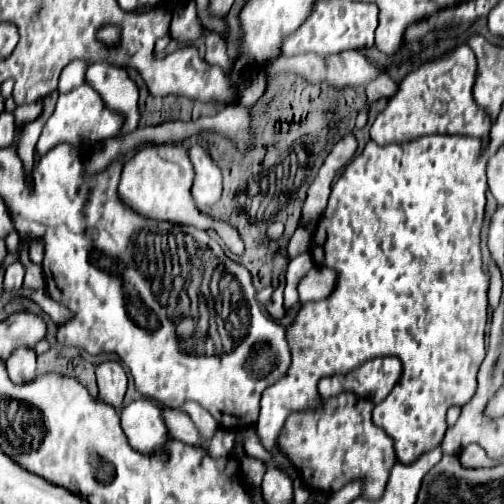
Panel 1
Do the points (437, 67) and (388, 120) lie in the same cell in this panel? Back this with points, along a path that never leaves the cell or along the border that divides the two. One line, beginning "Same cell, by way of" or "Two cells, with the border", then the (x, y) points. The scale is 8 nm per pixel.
Same cell, by way of (422, 73), (387, 119)

